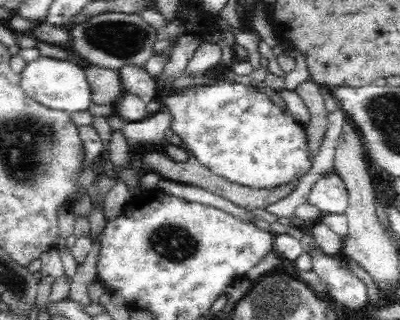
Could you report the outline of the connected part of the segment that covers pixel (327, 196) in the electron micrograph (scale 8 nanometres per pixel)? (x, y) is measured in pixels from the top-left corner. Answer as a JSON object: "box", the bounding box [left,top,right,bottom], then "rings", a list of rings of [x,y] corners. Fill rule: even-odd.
{"box":[307,171,348,216],"rings":[[[334,171],[329,176],[317,180],[311,188],[307,202],[324,213],[344,216],[348,194],[342,178]]]}

